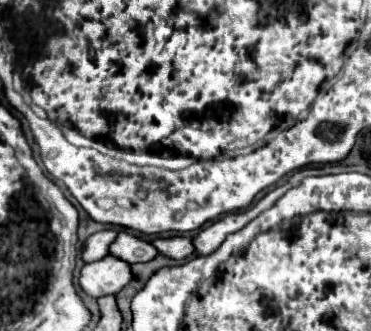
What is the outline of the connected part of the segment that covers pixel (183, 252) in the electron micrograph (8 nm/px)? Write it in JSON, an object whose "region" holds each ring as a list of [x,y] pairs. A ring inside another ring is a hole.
{"region":[[[176,236],[176,238],[158,238],[152,244],[158,250],[158,254],[168,256],[172,260],[184,260],[184,258],[194,254],[194,246],[192,246],[190,238],[180,238],[180,236]]]}

